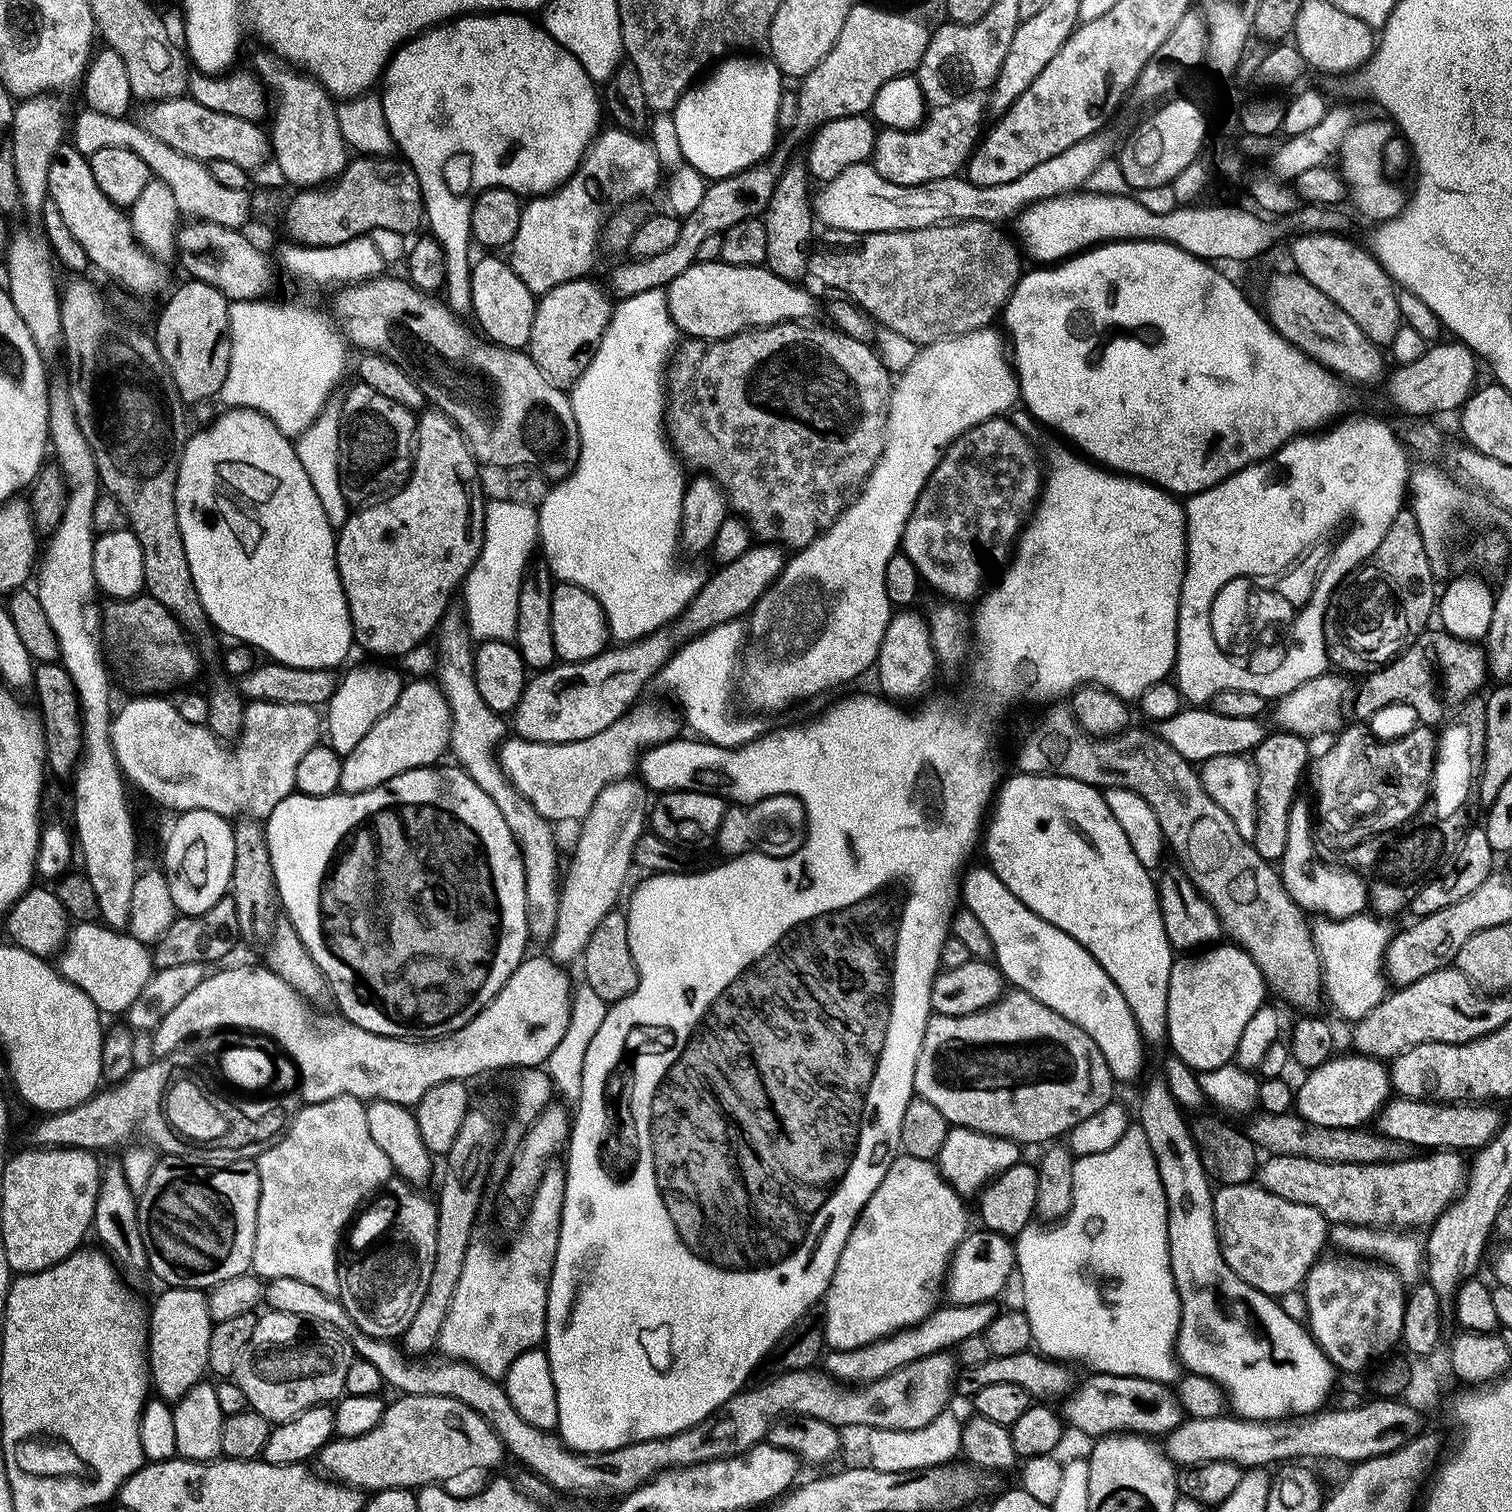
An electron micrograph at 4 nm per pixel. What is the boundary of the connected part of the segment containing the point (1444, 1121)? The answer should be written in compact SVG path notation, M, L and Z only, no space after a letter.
M1397 1095L1376 1113L1374 1128L1386 1138L1408 1144L1412 1150L1479 1150L1498 1134L1502 1112L1496 1108L1488 1102L1437 1102Z

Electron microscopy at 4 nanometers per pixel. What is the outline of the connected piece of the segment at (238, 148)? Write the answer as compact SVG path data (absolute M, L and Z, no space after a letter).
M191 98L144 102L139 107L140 113L134 116L135 122L154 134L154 138L166 142L166 146L174 146L174 150L190 158L205 162L234 162L234 166L249 174L269 163L270 136L265 129L264 132L260 129L257 121L234 118L234 114L218 114L218 110L206 110L206 106L198 106L198 102Z

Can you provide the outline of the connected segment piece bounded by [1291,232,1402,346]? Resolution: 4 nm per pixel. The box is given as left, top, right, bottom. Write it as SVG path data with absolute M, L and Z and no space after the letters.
M1304 232L1292 240L1291 266L1307 282L1313 283L1326 297L1350 314L1366 338L1379 346L1391 345L1402 326L1397 285L1386 274L1367 247L1336 232Z

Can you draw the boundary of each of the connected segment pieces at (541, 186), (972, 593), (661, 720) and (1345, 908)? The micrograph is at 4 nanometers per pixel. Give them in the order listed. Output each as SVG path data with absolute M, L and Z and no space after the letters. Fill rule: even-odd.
M485 12L483 14L469 14L458 16L455 20L450 20L446 24L438 24L434 28L421 32L420 35L412 37L406 43L397 48L396 53L389 60L387 68L384 70L382 85L384 92L379 93L382 102L382 110L386 114L386 126L390 126L392 143L398 149L399 155L416 172L416 176L421 180L420 193L424 199L424 214L426 217L427 231L440 243L440 248L444 252L444 270L446 273L446 303L457 316L464 318L472 311L472 266L473 257L468 257L468 244L473 243L472 227L470 226L470 214L476 201L485 188L508 188L512 192L524 198L535 198L553 192L576 173L576 168L584 159L584 153L588 151L592 141L596 139L601 131L600 112L602 116L602 96L597 85L586 74L582 62L570 54L539 23L536 24L527 15L519 12ZM451 156L465 156L468 159L468 176L472 179L472 184L428 184L428 179L432 176L432 168L440 168Z
M1008 418L987 420L963 432L944 452L904 524L902 551L914 562L921 581L949 601L975 601L985 591L988 575L1007 565L1024 525L1036 510L1045 479L1042 456L1036 453L1031 438Z
M644 703L629 708L622 719L614 722L614 726L606 726L606 730L602 730L602 734L594 734L594 738L561 744L505 739L498 748L500 767L534 810L549 822L580 822L604 787L633 775L641 752L677 739L679 732L676 731L682 728L677 713L672 713L668 708L659 708L656 704Z
M1297 798L1292 802L1288 815L1288 833L1286 834L1286 850L1278 861L1280 880L1290 898L1305 913L1330 920L1345 920L1351 916L1361 915L1369 907L1368 884L1356 872L1347 872L1344 868L1335 868L1332 864L1323 864L1316 857L1316 848L1312 845L1312 824L1314 828L1314 812Z

